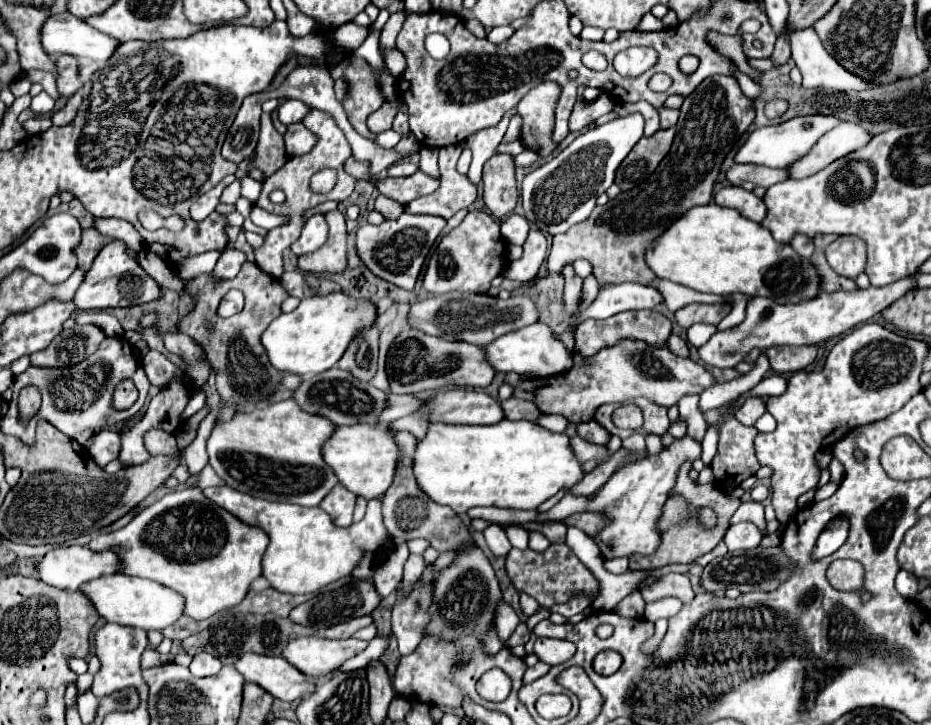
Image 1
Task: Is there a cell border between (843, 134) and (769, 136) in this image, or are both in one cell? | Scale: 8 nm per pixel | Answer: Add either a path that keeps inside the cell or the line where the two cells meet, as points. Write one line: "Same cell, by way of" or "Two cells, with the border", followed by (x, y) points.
Two cells, with the border (797, 163), (810, 152), (810, 149), (814, 148), (814, 145), (818, 144), (818, 141), (826, 133), (829, 133), (834, 127), (841, 125), (843, 122)

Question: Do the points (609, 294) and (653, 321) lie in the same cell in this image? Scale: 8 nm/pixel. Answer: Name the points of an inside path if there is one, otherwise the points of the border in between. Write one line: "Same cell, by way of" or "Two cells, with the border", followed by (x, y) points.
Two cells, with the border (576, 329), (586, 319), (602, 320), (624, 311), (658, 309)

